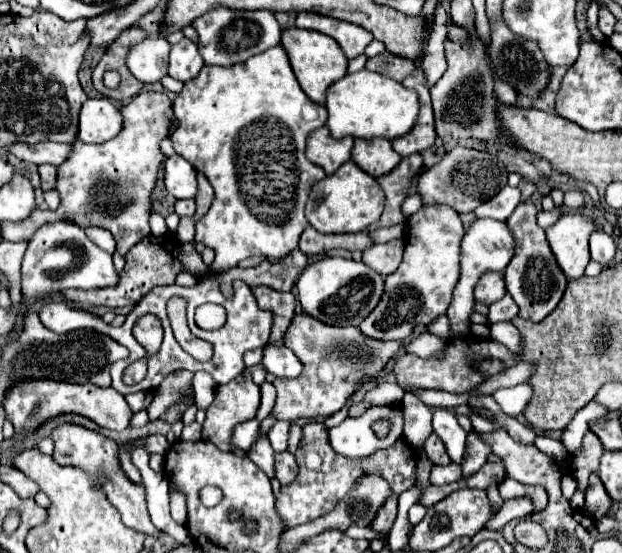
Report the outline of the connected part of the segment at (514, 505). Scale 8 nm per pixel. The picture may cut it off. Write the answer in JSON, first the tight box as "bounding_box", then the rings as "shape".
{"bounding_box":[487,496,533,530],"shape":[[[527,496],[521,498],[511,498],[503,504],[503,508],[499,510],[499,514],[495,518],[491,518],[487,522],[489,530],[501,530],[509,520],[513,518],[521,518],[521,516],[529,516],[533,512],[533,502]]]}

